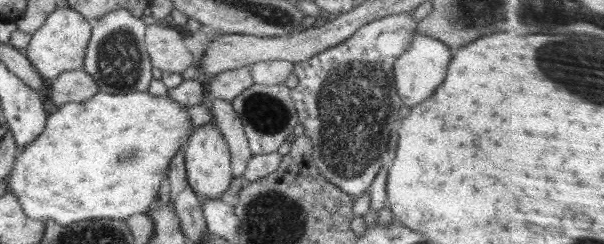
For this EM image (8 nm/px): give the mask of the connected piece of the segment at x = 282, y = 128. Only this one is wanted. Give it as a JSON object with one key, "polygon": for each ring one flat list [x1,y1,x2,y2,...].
{"polygon":[[255,83,230,103,242,122,252,155,277,152,284,141,292,138,293,129,299,124,290,89,284,83,269,87]]}

